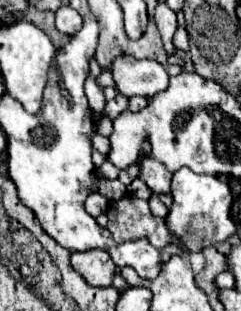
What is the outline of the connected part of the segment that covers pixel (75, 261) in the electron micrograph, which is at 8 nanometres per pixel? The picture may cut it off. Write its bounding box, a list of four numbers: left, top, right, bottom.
[70,249,116,287]

